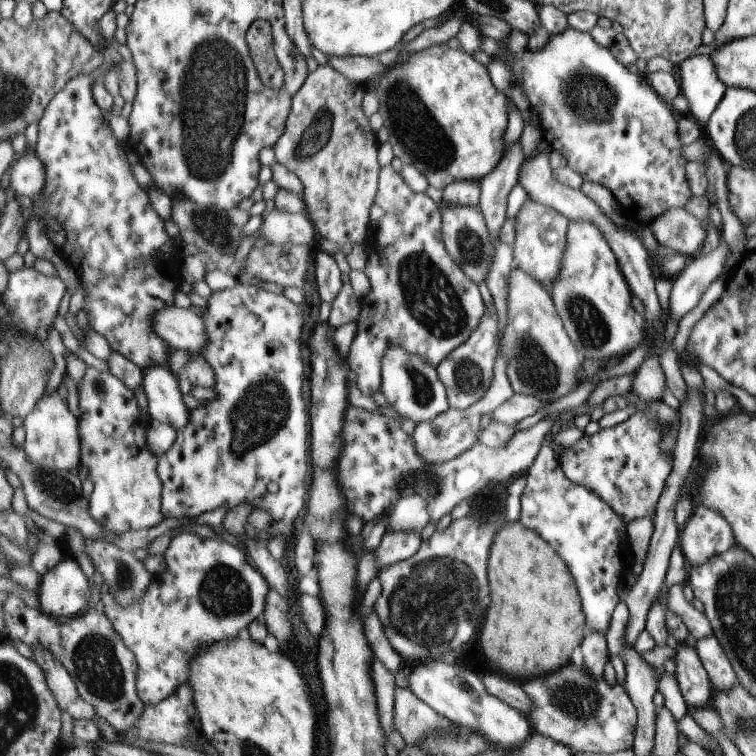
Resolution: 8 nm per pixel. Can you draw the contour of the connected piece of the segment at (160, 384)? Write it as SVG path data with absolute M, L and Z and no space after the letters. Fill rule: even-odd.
M151 366L143 372L143 388L148 403L150 418L157 418L175 430L185 430L189 424L187 404L179 388L177 374L170 366Z

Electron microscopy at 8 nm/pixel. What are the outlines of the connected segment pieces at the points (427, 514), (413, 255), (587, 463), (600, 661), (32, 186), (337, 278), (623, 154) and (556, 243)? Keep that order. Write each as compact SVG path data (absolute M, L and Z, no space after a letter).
M349 404L343 428L345 446L341 448L337 464L339 486L347 498L349 516L357 516L369 524L391 512L392 515L387 516L390 530L421 532L427 522L438 523L445 514L453 513L463 500L469 501L479 490L487 488L489 482L507 482L509 478L527 473L535 464L543 442L552 436L555 422L562 422L564 427L575 416L576 413L569 412L556 420L542 420L529 430L516 431L515 436L499 448L487 446L480 440L459 458L431 464L415 448L412 435L401 430L401 421Z
M385 166L380 173L380 187L370 214L370 232L365 244L369 254L366 268L371 281L371 292L361 299L361 318L357 320L358 332L347 358L351 371L355 371L357 386L367 396L383 392L383 355L389 348L403 348L411 354L425 358L435 368L455 349L471 338L479 322L486 316L486 304L479 292L479 284L469 278L459 262L447 250L442 233L442 210L431 196L415 192L405 182L401 172Z
M655 401L647 410L632 412L629 420L614 426L613 428L600 429L594 435L584 435L574 445L559 454L556 464L561 465L563 472L575 484L580 484L595 492L601 500L604 500L621 516L625 524L631 524L633 520L652 519L656 515L659 499L666 489L667 480L674 468L673 456L661 448L663 434L671 424L680 424L681 414L673 410L665 402Z
M590 632L586 636L586 640L580 646L582 651L583 665L587 668L587 672L591 676L595 676L597 680L603 678L605 674L605 666L609 664L610 653L607 636L601 632Z
M27 153L11 167L10 181L16 195L25 195L34 200L41 196L47 184L47 168L36 153Z
M319 251L315 256L314 274L321 301L333 302L343 290L343 278L341 270L335 262L334 256L324 251Z
M567 27L567 30L562 34L550 35L546 44L539 50L529 49L527 47L527 38L528 36L523 31L512 29L507 37L500 40L502 53L500 55L497 54L493 58L501 60L503 64L507 64L513 70L513 74L517 76L517 82L521 82L527 98L530 98L530 110L535 111L539 115L540 126L538 131L540 136L543 137L545 145L561 153L566 158L567 164L581 174L584 182L595 182L607 187L618 200L627 221L635 222L639 226L641 223L649 226L655 218L663 216L669 210L685 208L694 194L689 184L689 178L687 178L687 164L689 164L689 161L683 154L684 146L681 144L681 140L679 140L678 121L675 118L675 114L673 114L673 110L671 110L671 104L657 94L654 86L647 82L646 74L631 72L625 64L613 56L609 48L601 46L599 42L595 42L595 38L591 36L591 33L583 32L573 27Z
M530 198L524 202L522 208L515 216L516 219L516 241L514 251L516 256L516 267L523 272L531 274L549 290L561 276L563 256L567 250L567 234L570 228L570 219L561 214L559 210L547 204L543 204Z

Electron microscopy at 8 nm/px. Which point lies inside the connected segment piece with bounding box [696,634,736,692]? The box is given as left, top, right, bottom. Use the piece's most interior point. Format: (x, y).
(718, 670)

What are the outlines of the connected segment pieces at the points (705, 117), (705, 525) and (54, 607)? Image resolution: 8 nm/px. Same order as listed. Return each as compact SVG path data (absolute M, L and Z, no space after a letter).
M709 55L689 57L677 67L689 113L705 125L721 100L726 86L715 76Z
M701 504L697 505L681 536L679 543L689 567L701 566L711 556L727 553L737 545L730 523L723 515Z
M66 557L41 578L40 609L50 616L76 616L92 606L95 590L79 564Z

